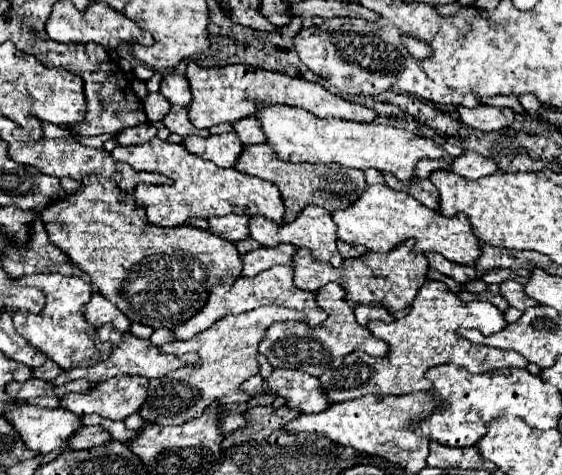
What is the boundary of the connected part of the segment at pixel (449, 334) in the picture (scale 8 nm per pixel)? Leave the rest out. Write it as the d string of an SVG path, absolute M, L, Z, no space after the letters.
M427 280L419 296L413 300L411 310L407 316L393 320L393 322L381 322L371 320L367 324L369 332L389 344L389 352L383 358L367 356L363 352L353 352L343 358L343 364L339 368L327 370L323 376L319 376L319 382L323 386L323 392L327 394L329 402L345 402L355 400L365 394L409 394L419 390L429 390L429 382L425 378L427 368L439 366L439 364L455 364L465 370L497 370L497 368L525 368L527 362L511 350L497 350L489 346L475 346L467 342L465 338L457 336L457 328L477 328L485 334L499 332L507 326L503 320L503 314L489 302L461 302L445 282Z

